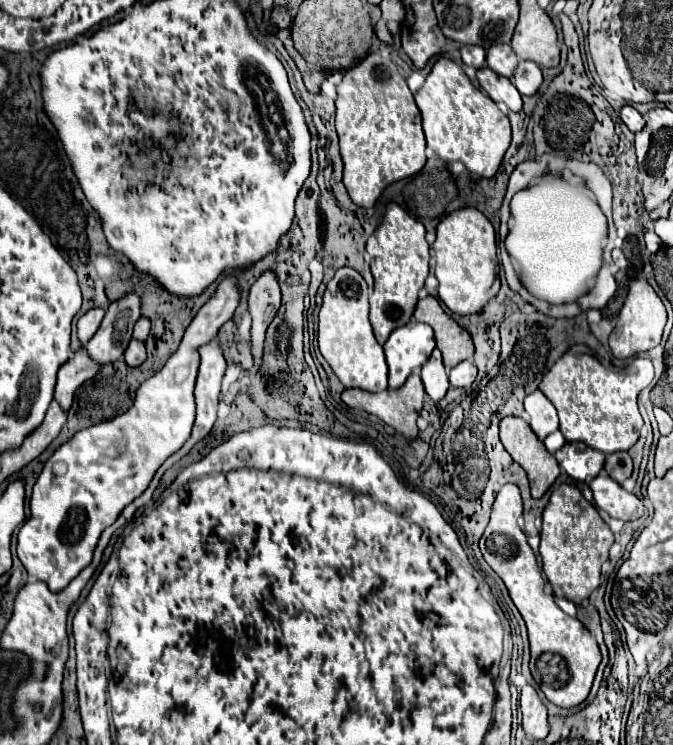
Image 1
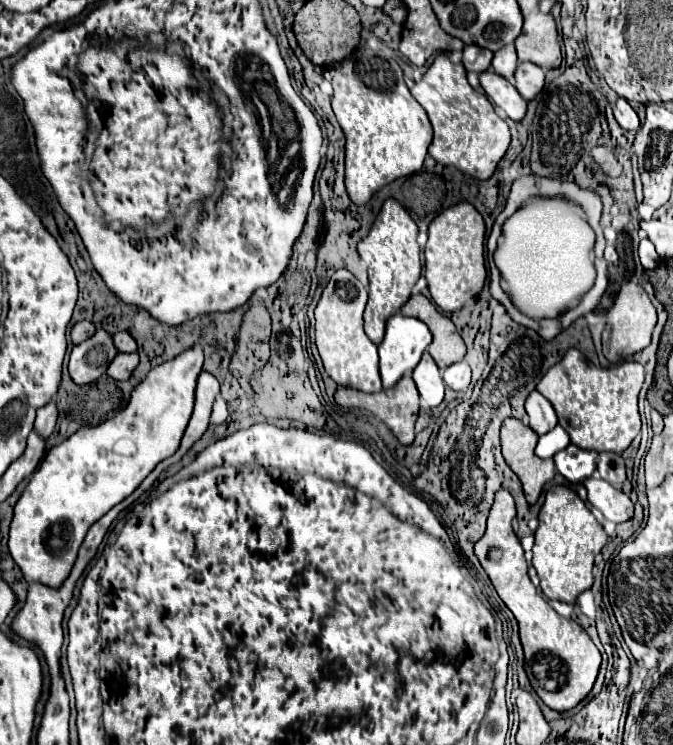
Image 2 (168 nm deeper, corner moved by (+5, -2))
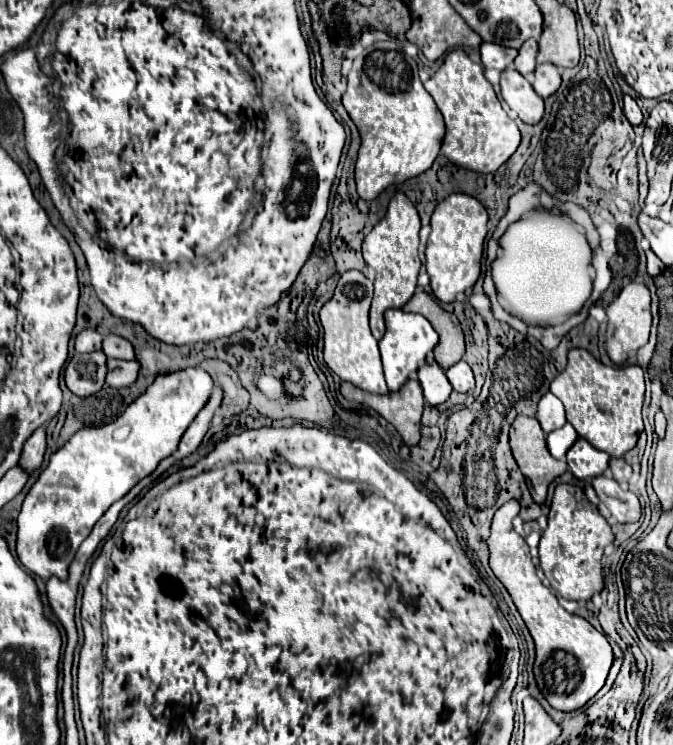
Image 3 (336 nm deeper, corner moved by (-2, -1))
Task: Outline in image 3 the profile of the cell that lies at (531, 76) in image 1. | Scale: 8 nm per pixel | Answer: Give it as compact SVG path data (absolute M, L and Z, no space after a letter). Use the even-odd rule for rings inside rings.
M538 64L534 70L532 88L542 98L552 96L560 88L560 70L552 64Z

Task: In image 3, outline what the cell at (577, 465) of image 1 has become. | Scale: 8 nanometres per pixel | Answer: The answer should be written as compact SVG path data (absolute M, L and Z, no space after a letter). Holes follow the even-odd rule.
M578 438L574 442L574 446L568 450L566 454L568 458L568 468L570 472L578 478L578 480L584 480L584 478L596 478L600 476L606 468L608 468L608 460L610 456L602 450L596 450L588 440L584 438Z

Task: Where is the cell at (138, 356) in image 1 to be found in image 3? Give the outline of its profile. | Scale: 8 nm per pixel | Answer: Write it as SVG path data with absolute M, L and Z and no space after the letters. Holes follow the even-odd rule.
M108 358L108 374L106 384L112 388L124 388L136 382L140 364L136 360L112 360Z

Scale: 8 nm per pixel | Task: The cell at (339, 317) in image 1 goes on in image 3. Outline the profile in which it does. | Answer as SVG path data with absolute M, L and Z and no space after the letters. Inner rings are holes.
M348 270L340 276L334 296L320 310L320 322L324 328L324 362L342 380L352 382L366 392L386 394L388 386L384 382L378 340L372 336L368 324L371 302L372 280L358 270Z

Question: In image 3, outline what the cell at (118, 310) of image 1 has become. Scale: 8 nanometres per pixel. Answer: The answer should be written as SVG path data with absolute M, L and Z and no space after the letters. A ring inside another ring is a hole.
M104 350L92 354L74 354L64 370L66 386L78 396L90 396L98 392L106 382L106 360Z

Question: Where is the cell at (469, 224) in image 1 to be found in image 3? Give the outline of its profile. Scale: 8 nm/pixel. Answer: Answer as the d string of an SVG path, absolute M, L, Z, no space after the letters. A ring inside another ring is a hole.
M450 194L432 214L432 232L426 244L426 270L430 274L430 286L440 302L454 302L458 294L464 294L476 284L482 272L482 252L486 240L488 214L484 206L468 194Z

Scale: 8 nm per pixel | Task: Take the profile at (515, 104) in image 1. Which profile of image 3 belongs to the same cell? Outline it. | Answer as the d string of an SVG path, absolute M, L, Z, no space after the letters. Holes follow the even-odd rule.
M506 68L500 76L502 98L526 124L538 124L544 116L544 100L534 92L530 82L514 68Z

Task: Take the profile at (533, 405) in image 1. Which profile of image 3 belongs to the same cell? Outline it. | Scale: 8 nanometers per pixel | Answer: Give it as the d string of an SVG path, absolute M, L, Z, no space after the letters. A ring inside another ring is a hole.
M544 394L538 402L538 414L536 414L542 430L550 434L556 428L562 428L566 424L566 414L564 414L564 404L552 394Z

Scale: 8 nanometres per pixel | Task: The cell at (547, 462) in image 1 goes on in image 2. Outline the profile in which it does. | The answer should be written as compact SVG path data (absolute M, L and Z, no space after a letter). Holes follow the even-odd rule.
M505 419L501 425L501 447L507 465L519 477L527 501L533 505L547 481L555 475L555 463L535 455L537 433L519 419Z

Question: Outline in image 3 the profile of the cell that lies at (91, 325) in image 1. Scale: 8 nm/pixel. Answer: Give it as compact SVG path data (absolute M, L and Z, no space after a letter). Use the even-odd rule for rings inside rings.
M82 330L76 336L76 352L92 352L102 348L102 336L96 330Z

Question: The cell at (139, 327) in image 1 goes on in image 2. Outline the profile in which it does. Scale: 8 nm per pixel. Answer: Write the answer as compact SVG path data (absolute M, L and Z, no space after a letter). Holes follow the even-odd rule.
M127 331L115 333L113 335L113 345L115 345L115 349L119 353L133 353L133 351L137 351L137 343L135 343L135 339Z

